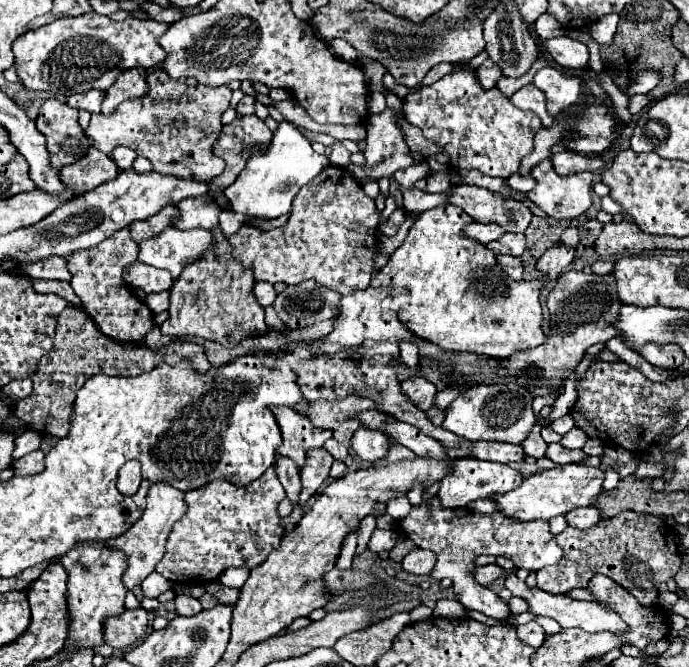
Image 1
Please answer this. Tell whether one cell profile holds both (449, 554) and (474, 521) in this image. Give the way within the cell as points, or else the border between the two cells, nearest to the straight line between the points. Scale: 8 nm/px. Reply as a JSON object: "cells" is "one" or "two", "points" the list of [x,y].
{"cells":"one","points":[[463,541]]}

